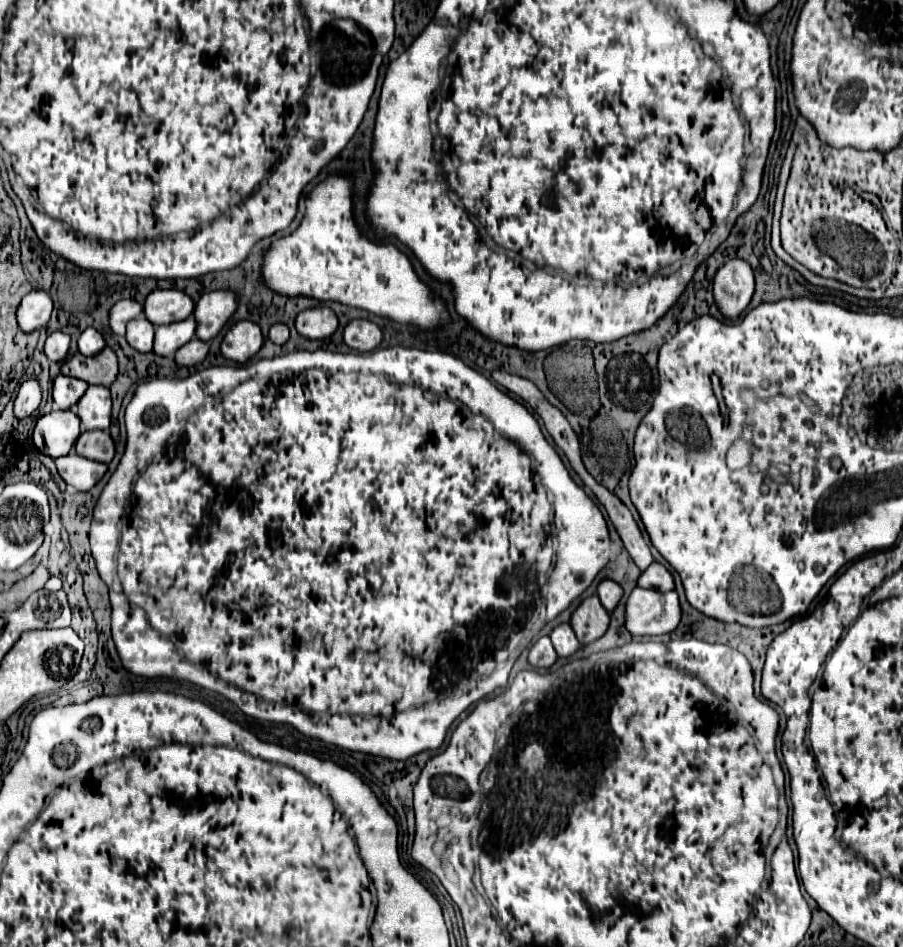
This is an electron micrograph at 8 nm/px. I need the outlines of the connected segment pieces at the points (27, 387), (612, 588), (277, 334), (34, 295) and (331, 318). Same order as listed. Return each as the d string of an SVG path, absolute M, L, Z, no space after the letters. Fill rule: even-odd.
M28 378L20 386L20 392L18 392L16 402L14 402L14 414L16 414L16 418L30 416L40 406L40 398L42 398L42 390L40 390L38 380Z
M602 580L600 586L598 586L598 596L600 596L602 606L608 612L612 612L618 606L620 598L622 598L622 588L616 582L612 582L612 580Z
M282 322L274 324L274 326L270 328L270 332L268 332L268 338L270 338L274 344L284 344L284 342L288 340L288 336L290 336L288 326L286 326L286 324L282 324Z
M32 290L18 306L16 318L22 332L34 332L48 324L52 314L52 298L44 290Z
M328 306L308 308L296 316L296 330L306 338L328 338L336 332L338 318Z

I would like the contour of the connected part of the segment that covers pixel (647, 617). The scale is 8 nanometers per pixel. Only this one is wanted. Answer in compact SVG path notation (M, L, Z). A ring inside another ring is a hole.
M634 588L626 602L626 628L632 636L660 636L680 624L678 594Z

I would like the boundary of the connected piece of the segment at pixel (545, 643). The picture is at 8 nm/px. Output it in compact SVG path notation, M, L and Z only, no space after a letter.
M542 636L532 648L530 648L530 654L528 654L528 662L538 668L538 670L548 670L554 662L556 662L556 650L552 648L552 642L548 636Z

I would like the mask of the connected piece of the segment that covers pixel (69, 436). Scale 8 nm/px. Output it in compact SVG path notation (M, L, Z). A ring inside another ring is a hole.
M52 410L38 418L34 428L36 448L50 456L66 456L80 436L80 418L72 410Z

